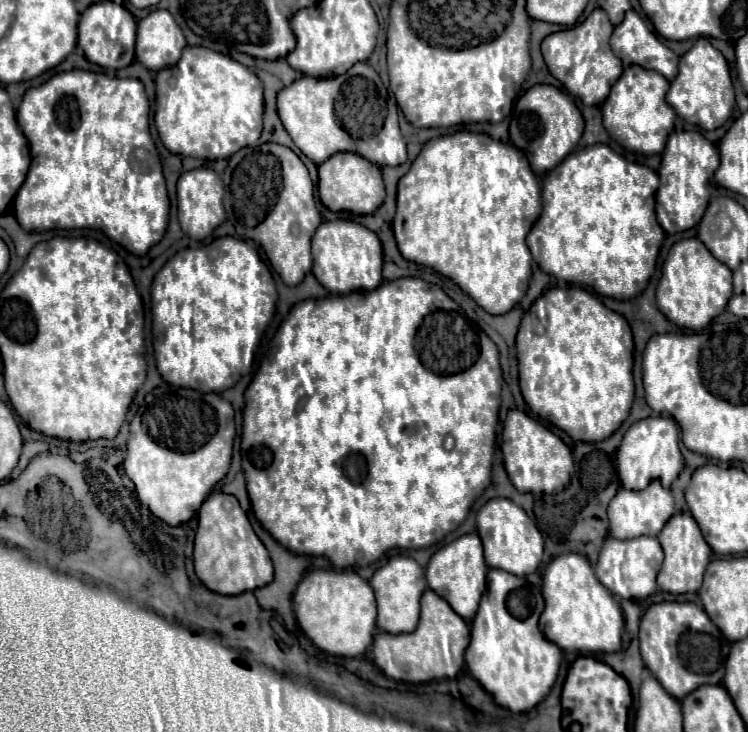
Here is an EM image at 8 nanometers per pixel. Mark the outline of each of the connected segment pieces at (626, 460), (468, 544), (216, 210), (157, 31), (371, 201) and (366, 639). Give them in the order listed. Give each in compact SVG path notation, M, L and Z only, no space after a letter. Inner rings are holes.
M658 416L658 418L644 418L638 420L628 428L622 438L622 444L616 452L618 476L624 488L628 490L644 490L652 480L662 482L664 488L678 478L684 468L684 458L678 448L678 426L672 418Z
M464 534L452 544L440 548L430 558L430 564L426 568L426 580L428 588L444 598L458 616L462 616L466 622L472 622L478 610L478 602L486 590L486 570L488 566L484 562L480 538L476 538L476 534Z
M196 168L184 172L178 180L178 220L182 230L194 240L204 240L206 236L210 236L226 220L222 200L224 184L212 168Z
M154 10L138 22L136 60L152 72L174 66L186 48L186 38L168 10Z
M334 154L328 162L318 166L318 196L320 202L332 212L352 212L352 214L372 214L384 202L384 182L382 172L376 164L360 158L358 154Z
M314 570L294 592L294 612L304 634L322 652L356 658L366 654L376 632L376 600L372 588L350 570Z

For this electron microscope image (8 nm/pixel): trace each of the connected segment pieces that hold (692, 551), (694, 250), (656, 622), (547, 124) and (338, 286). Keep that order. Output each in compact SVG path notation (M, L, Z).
M678 512L674 514L664 530L658 534L658 540L664 550L664 562L658 572L658 586L664 592L670 594L686 594L686 592L698 592L702 584L704 570L710 562L710 546L704 542L704 536L700 534L700 528L696 526L690 512Z
M686 238L670 248L664 272L656 288L656 300L662 314L680 328L702 330L724 312L732 296L732 272L718 262L698 238Z
M662 602L646 610L640 622L640 654L646 668L676 700L702 684L720 684L724 666L720 658L720 630L708 614L692 602Z
M536 84L518 102L510 120L510 140L522 150L536 174L550 172L558 162L562 162L578 144L584 132L584 120L570 96L554 86Z
M352 220L322 222L312 236L312 258L312 272L328 292L348 294L354 290L374 290L382 284L382 244L372 230Z

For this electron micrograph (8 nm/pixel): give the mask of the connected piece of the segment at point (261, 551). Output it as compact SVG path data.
M212 492L204 500L194 540L194 568L196 576L206 584L208 590L226 596L256 590L272 582L274 570L268 550L254 534L246 512L240 508L234 496L224 492Z

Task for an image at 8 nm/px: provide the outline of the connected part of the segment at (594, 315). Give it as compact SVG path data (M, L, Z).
M552 288L544 292L522 318L518 336L519 385L528 408L564 430L572 440L600 442L612 436L620 424L628 418L634 402L634 380L632 380L632 332L628 322L608 310L598 298L582 288Z

